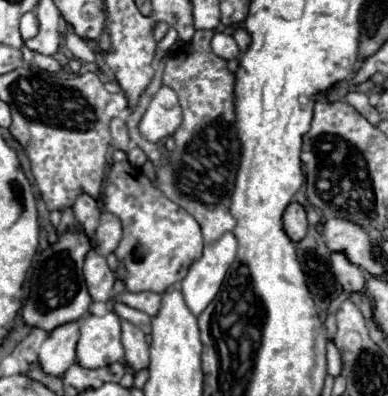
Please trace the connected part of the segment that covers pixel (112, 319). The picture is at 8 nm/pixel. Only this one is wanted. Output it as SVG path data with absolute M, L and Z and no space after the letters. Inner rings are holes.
M107 312L105 316L89 314L85 320L79 322L79 342L77 342L77 360L83 368L101 368L113 362L123 360L123 346L121 346L121 320L115 312Z

